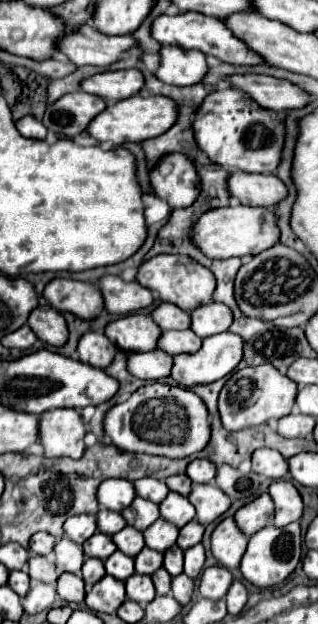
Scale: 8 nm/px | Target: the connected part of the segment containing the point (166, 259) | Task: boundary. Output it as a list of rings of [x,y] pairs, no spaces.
[[[156,255],[150,261],[144,261],[138,271],[138,283],[156,291],[162,301],[174,303],[184,311],[194,311],[200,305],[210,303],[216,289],[216,277],[204,265],[196,263],[186,255]]]

